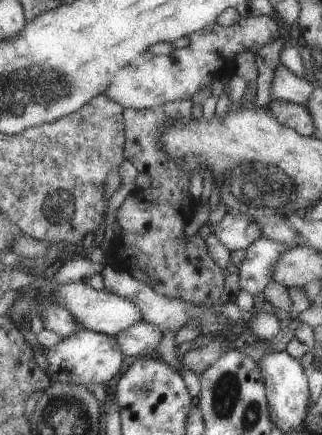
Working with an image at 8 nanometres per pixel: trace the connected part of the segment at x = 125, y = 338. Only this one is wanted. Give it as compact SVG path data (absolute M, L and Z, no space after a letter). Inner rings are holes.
M144 319L136 322L130 327L120 330L114 337L118 340L120 351L123 351L124 355L130 355L130 357L144 357L152 358L157 357L158 352L156 347L158 347L162 339L163 329L156 327L154 324L149 324Z

